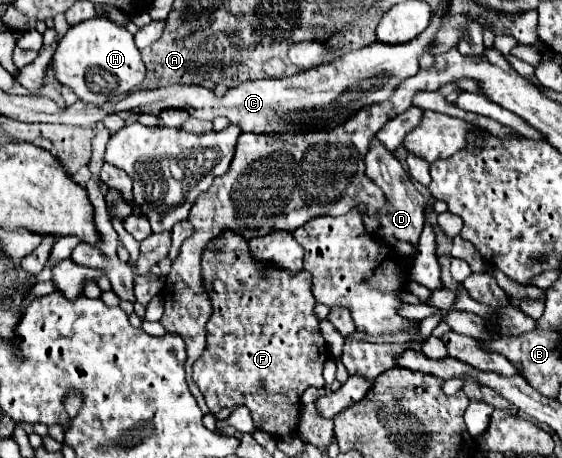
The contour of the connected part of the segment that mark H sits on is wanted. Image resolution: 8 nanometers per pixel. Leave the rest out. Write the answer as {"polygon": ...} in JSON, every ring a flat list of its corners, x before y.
{"polygon":[[100,17,70,27,50,63,58,83,70,87,82,101,92,105,104,103,114,95,132,93,136,87,140,87,146,75,146,67,132,33]]}

